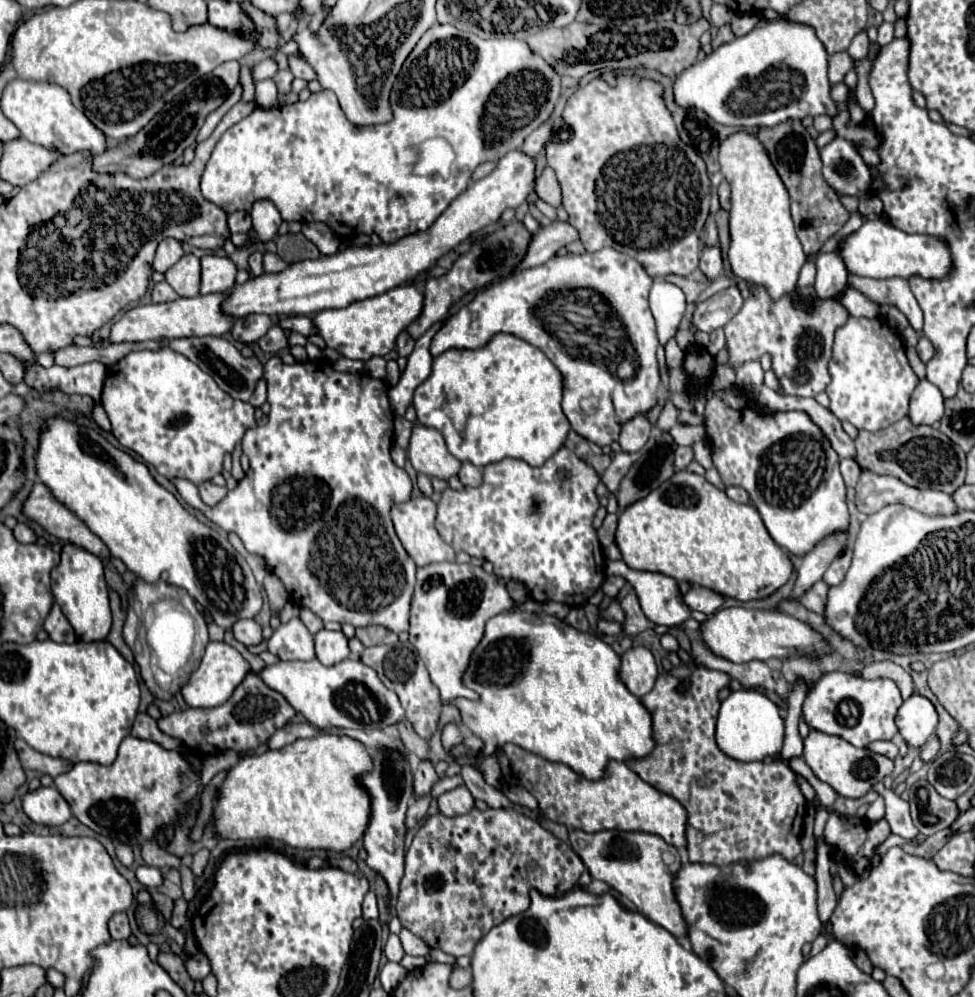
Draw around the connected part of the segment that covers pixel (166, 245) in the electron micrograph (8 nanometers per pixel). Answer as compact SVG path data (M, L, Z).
M164 239L164 241L158 245L158 251L156 251L152 269L164 273L164 271L168 271L182 255L184 255L184 251L182 251L180 241L176 241L176 239Z

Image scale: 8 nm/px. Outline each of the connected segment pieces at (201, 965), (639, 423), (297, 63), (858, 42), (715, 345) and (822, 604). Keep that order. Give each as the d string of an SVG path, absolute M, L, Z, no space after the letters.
M198 951L196 955L192 955L186 961L186 967L188 967L188 973L190 973L190 977L194 981L202 981L210 973L210 961L208 961L208 957L202 951Z
M642 415L632 419L632 423L624 423L624 431L620 433L620 439L618 439L622 451L626 451L626 453L640 451L646 445L650 431L652 431L652 425Z
M288 55L288 63L290 63L290 71L294 73L294 77L306 79L306 81L316 79L316 71L304 59L298 59L296 55Z
M862 31L860 35L856 35L856 39L852 41L852 45L848 47L848 55L852 57L852 61L862 61L862 59L868 59L868 35L866 31Z
M716 329L710 333L710 345L708 345L708 353L712 357L718 355L718 351L724 347L724 331L722 329Z
M824 581L816 583L804 597L802 597L802 605L808 611L814 611L818 615L824 615L826 611L826 601L828 601L828 585Z

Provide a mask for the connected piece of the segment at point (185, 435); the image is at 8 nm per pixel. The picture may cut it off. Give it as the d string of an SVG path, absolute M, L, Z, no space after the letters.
M168 347L158 351L132 351L114 363L106 371L102 405L112 423L114 437L126 449L132 449L146 465L154 465L154 469L166 479L184 477L196 485L222 473L224 455L234 451L246 429L256 427L254 407L250 403L232 399L208 373L200 371L196 363Z

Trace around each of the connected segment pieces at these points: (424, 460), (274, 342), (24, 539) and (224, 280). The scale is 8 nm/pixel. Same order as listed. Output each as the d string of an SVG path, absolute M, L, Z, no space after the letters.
M414 423L408 459L418 473L426 473L442 481L460 473L460 461L450 455L440 431L420 427L420 423Z
M274 325L274 327L268 331L268 335L264 335L264 337L258 341L258 345L260 345L262 351L278 353L280 349L284 349L284 347L288 345L288 341L286 341L286 335L284 335L282 327L280 327L280 325Z
M18 523L18 525L14 527L14 535L16 535L16 539L18 539L20 543L34 543L34 541L36 541L36 533L34 533L32 527L26 525L26 523Z
M202 257L202 285L200 293L226 293L236 285L236 265L228 257Z

